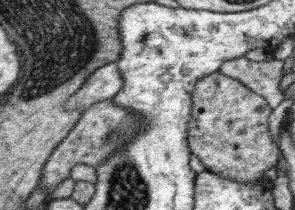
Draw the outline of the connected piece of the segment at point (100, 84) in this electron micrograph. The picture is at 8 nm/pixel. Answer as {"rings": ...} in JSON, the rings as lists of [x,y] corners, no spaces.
{"rings":[[[110,63],[95,70],[83,88],[67,102],[67,109],[89,109],[97,101],[113,99],[125,86],[125,77],[117,63]]]}

